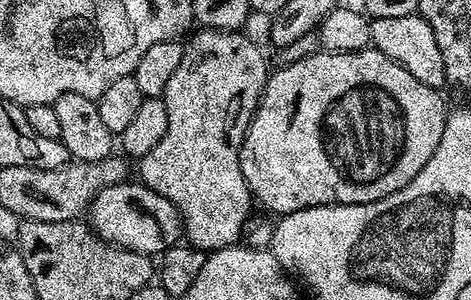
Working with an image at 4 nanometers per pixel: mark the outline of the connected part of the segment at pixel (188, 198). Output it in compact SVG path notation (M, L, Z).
M197 30L183 47L183 58L163 97L167 106L167 134L151 154L140 157L141 176L146 188L163 194L177 208L183 221L183 236L192 247L216 250L236 245L249 216L251 193L241 169L241 143L265 88L266 53L237 30Z

